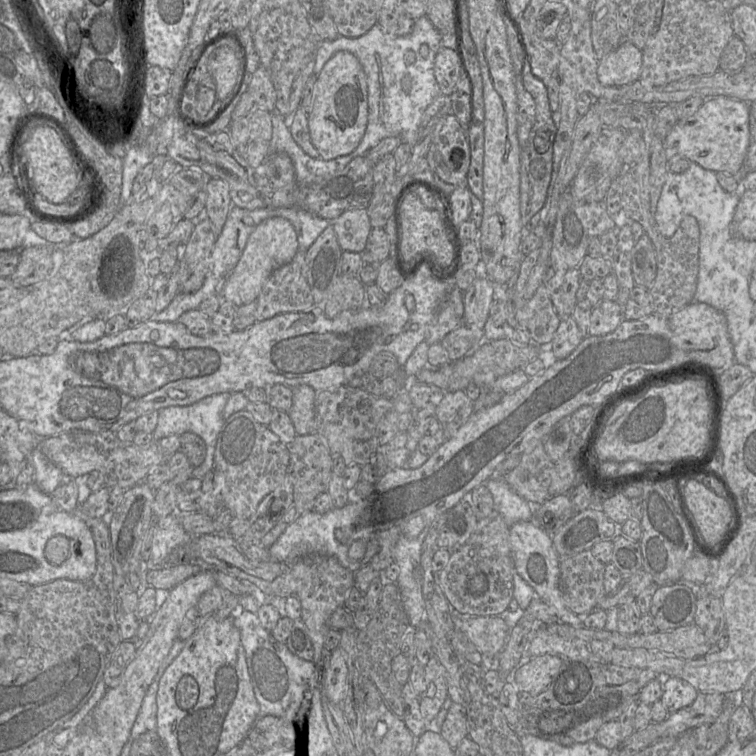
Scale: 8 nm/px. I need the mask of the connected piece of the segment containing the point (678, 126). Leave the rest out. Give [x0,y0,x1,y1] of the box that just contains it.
[664,96,749,176]

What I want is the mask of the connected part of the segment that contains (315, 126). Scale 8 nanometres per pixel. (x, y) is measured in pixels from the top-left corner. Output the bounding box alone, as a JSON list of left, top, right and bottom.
[307,52,368,160]

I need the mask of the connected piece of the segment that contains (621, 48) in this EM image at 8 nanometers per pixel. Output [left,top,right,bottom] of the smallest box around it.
[598,38,642,86]

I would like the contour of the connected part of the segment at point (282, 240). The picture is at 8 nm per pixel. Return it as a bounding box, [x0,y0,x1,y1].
[220,217,299,307]

